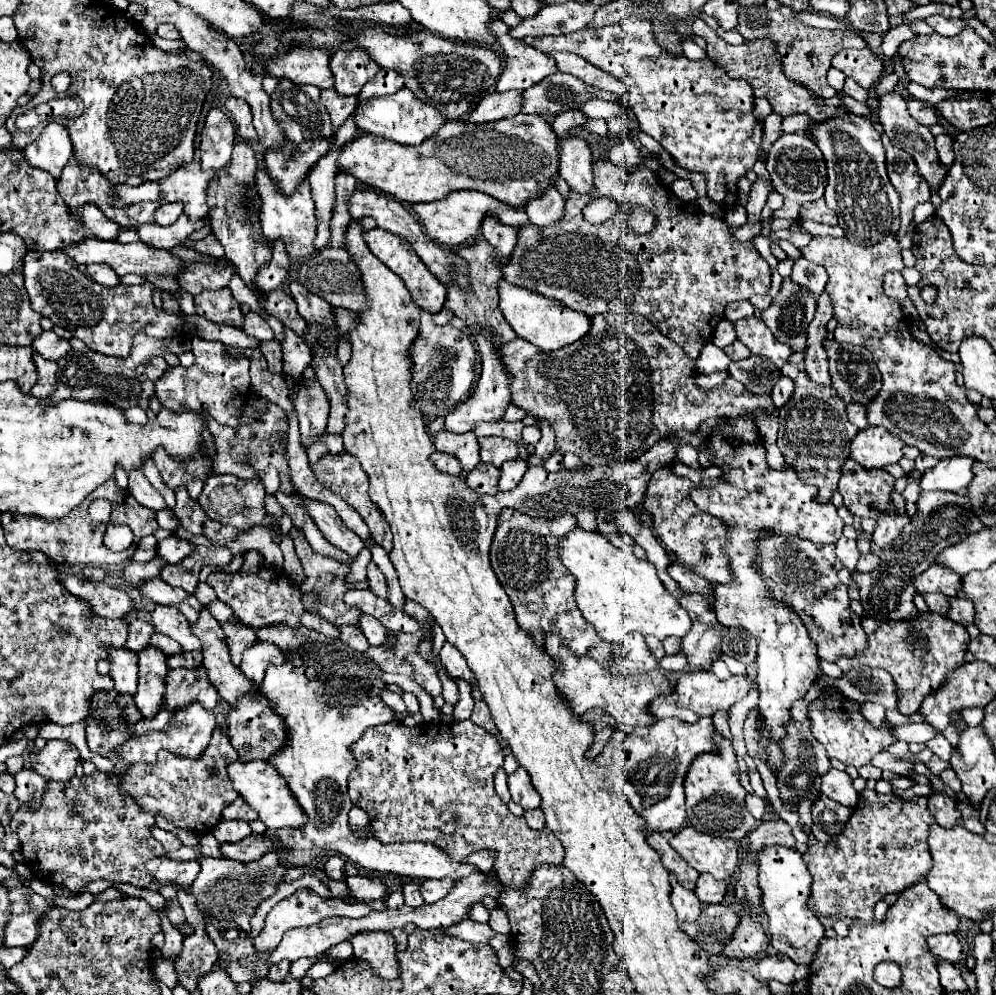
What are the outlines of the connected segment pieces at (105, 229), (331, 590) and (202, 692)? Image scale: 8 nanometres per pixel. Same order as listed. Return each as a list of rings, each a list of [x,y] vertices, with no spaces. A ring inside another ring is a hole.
[[[83,205],[81,221],[83,221],[85,229],[87,229],[93,237],[97,237],[97,239],[113,241],[113,239],[117,239],[117,235],[119,235],[119,225],[113,223],[111,219],[107,219],[107,217],[103,215],[103,211],[99,211],[99,207],[95,207],[95,205]]]
[[[297,527],[291,529],[291,537],[293,537],[293,543],[295,543],[295,553],[297,553],[301,567],[303,567],[303,573],[305,573],[305,579],[299,587],[305,609],[329,619],[337,627],[353,625],[353,607],[345,605],[343,595],[345,595],[347,589],[369,589],[369,581],[365,579],[365,581],[359,581],[359,583],[347,583],[349,563],[343,563],[343,561],[337,561],[333,557],[325,557],[325,555],[315,553],[311,549],[311,545],[307,543],[307,539],[303,537],[301,529],[297,529]]]
[[[203,665],[193,669],[173,669],[167,675],[167,693],[163,709],[175,711],[179,707],[185,707],[187,703],[203,703],[203,707],[213,709],[217,705],[217,697],[219,693],[209,681]]]

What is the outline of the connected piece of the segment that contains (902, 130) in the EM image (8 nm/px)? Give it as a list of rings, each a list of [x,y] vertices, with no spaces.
[[[889,91],[889,93],[883,93],[879,97],[879,115],[877,115],[877,119],[885,127],[885,133],[891,139],[891,143],[905,149],[915,159],[915,163],[919,167],[919,173],[929,183],[931,191],[937,193],[939,185],[945,179],[945,169],[941,169],[941,165],[939,165],[939,157],[937,157],[937,151],[935,151],[935,137],[927,127],[923,127],[921,123],[917,123],[911,117],[911,113],[907,109],[907,103],[905,103],[905,99],[903,99],[903,95],[899,91]]]

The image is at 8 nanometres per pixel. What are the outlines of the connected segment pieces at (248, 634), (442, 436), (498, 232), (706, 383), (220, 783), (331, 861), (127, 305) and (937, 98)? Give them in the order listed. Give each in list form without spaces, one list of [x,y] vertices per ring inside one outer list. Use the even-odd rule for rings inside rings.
[[[223,623],[223,631],[227,635],[227,645],[231,647],[231,661],[239,667],[243,651],[247,647],[253,647],[257,641],[255,633],[241,623]]]
[[[441,429],[435,437],[433,443],[437,447],[437,451],[445,451],[451,453],[459,459],[461,467],[463,467],[463,477],[479,463],[479,443],[477,437],[473,433],[451,433]]]
[[[487,213],[487,219],[483,219],[483,225],[481,225],[481,233],[497,249],[497,253],[501,255],[501,261],[507,261],[507,257],[517,245],[519,227],[505,225],[495,213]]]
[[[711,373],[711,375],[699,375],[699,379],[695,381],[699,387],[703,387],[704,390],[713,389],[717,387],[723,379],[727,379],[729,375],[727,373]]]
[[[215,727],[211,741],[201,757],[187,759],[187,757],[173,755],[167,749],[161,749],[155,765],[137,763],[135,767],[129,767],[121,775],[121,787],[147,813],[153,813],[153,815],[161,813],[165,819],[169,819],[177,827],[183,827],[197,835],[205,835],[215,829],[215,825],[221,821],[221,811],[227,805],[231,805],[233,799],[239,795],[231,787],[231,779],[227,775],[227,767],[237,759],[239,755],[231,747],[229,735],[221,727]]]
[[[338,854],[329,857],[325,864],[324,871],[326,875],[333,880],[345,880],[344,861]]]
[[[27,251],[23,259],[23,277],[31,307],[39,315],[69,329],[89,349],[103,355],[127,357],[133,337],[143,331],[147,321],[181,321],[177,315],[155,309],[151,283],[107,289],[95,283],[87,275],[87,267],[75,263],[65,251]]]
[[[907,83],[905,85],[907,93],[931,107],[935,107],[937,103],[941,103],[943,99],[951,99],[951,97],[959,97],[959,91],[947,91],[947,89],[927,89],[927,87],[921,87],[917,83]]]

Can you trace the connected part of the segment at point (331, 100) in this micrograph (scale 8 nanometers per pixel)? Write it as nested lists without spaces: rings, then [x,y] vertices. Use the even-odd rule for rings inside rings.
[[[327,89],[327,91],[321,91],[321,103],[325,105],[325,109],[331,117],[333,131],[337,131],[337,127],[343,123],[343,119],[347,119],[355,111],[357,97],[343,97],[343,95],[337,95],[335,89]]]

